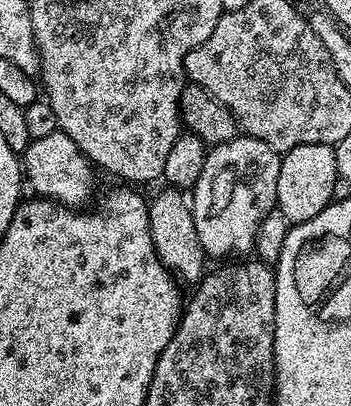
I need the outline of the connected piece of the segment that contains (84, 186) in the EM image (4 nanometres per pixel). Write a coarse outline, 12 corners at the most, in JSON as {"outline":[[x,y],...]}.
{"outline":[[69,134],[36,135],[21,154],[36,197],[76,210],[96,173]]}

